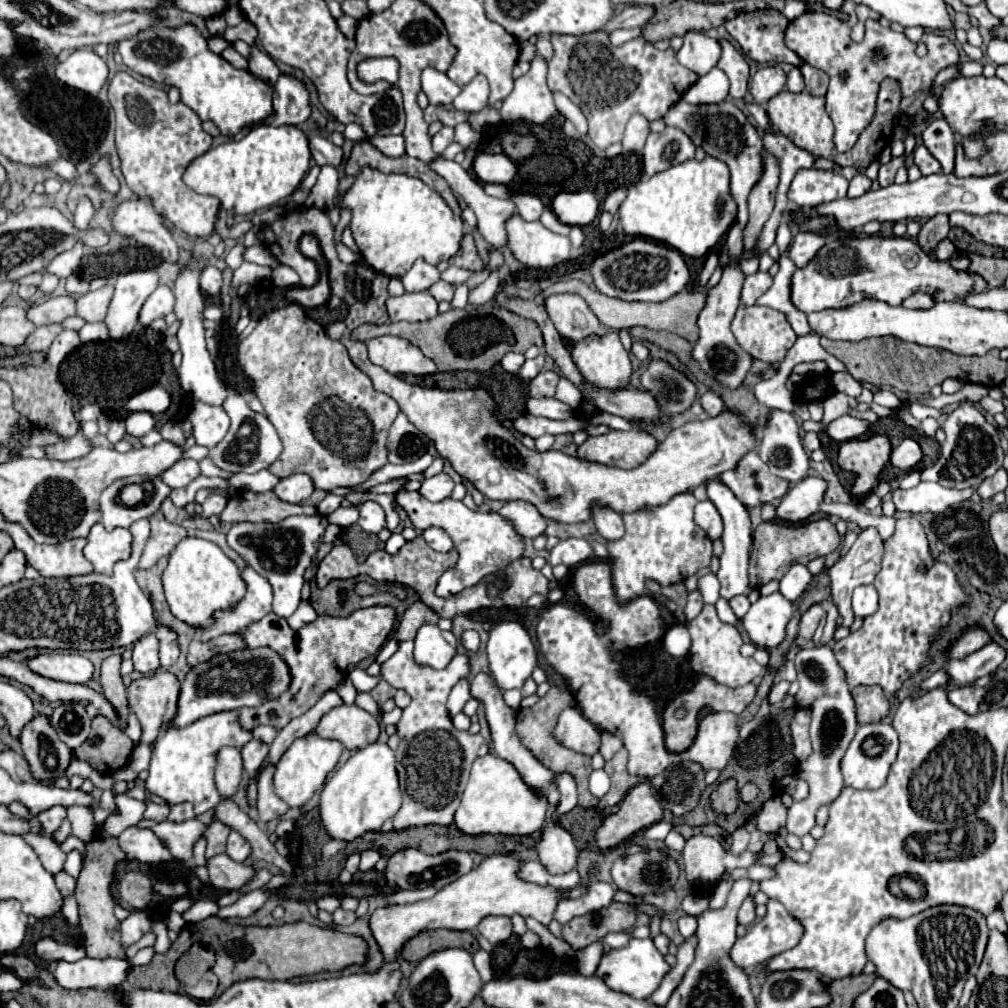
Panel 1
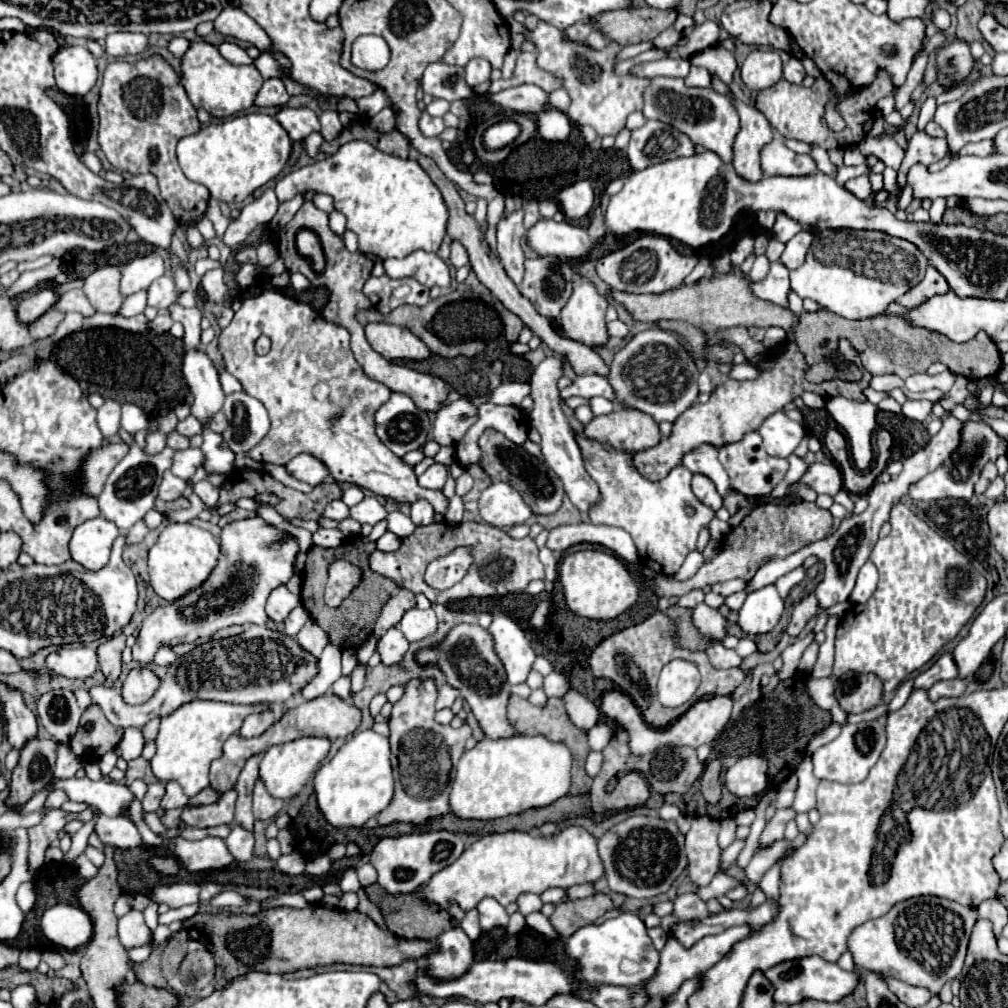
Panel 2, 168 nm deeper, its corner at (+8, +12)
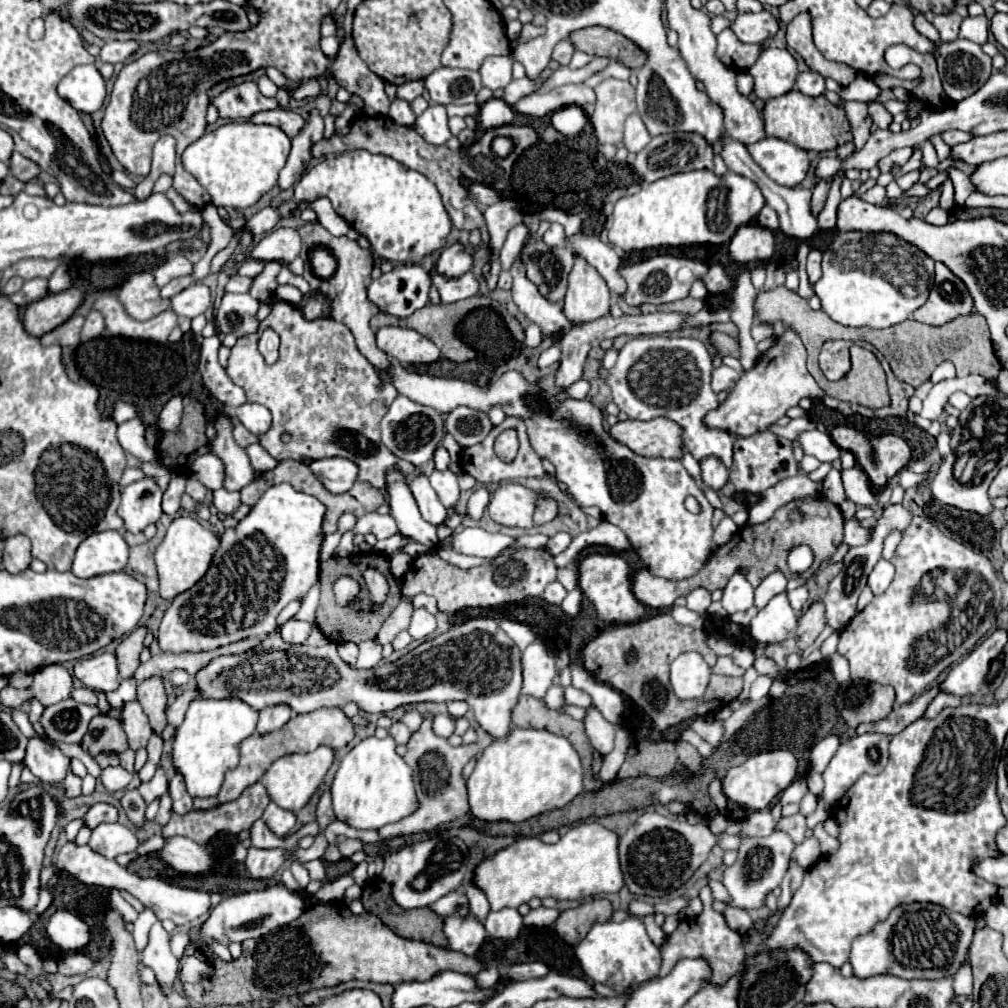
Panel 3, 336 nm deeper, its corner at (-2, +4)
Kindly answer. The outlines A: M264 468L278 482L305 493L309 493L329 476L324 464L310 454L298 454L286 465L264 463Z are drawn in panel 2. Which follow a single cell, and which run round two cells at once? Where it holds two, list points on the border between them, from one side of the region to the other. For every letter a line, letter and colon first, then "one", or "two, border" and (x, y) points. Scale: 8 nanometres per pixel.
A: two, border (283, 465), (290, 475), (308, 483), (312, 487)

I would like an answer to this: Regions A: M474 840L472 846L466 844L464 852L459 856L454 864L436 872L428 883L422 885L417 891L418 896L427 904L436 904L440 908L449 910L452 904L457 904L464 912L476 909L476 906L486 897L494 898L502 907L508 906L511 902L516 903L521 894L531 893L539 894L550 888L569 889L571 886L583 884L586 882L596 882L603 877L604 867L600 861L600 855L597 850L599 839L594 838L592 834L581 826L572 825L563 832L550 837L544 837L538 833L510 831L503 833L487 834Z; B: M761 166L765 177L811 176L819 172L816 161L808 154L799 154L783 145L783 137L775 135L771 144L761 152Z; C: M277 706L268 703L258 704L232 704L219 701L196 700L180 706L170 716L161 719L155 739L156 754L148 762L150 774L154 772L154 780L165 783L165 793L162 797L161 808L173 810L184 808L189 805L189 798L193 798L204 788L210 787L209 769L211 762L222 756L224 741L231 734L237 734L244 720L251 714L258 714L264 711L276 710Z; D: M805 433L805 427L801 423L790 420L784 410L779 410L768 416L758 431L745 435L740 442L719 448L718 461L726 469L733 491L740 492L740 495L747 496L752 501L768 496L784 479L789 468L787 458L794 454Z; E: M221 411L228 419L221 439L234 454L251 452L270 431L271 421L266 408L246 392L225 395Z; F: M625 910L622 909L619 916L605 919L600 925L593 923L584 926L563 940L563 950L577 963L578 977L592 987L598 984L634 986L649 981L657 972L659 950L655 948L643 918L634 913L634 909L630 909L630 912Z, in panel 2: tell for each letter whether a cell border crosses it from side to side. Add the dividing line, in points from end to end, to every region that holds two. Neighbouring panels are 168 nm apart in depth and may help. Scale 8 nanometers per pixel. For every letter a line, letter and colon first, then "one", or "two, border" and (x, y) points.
A: one
B: one
C: two, border (165, 783), (168, 780), (174, 780), (189, 797)
D: two, border (758, 431), (757, 433), (760, 436), (763, 448), (770, 455), (786, 459)
E: one
F: one

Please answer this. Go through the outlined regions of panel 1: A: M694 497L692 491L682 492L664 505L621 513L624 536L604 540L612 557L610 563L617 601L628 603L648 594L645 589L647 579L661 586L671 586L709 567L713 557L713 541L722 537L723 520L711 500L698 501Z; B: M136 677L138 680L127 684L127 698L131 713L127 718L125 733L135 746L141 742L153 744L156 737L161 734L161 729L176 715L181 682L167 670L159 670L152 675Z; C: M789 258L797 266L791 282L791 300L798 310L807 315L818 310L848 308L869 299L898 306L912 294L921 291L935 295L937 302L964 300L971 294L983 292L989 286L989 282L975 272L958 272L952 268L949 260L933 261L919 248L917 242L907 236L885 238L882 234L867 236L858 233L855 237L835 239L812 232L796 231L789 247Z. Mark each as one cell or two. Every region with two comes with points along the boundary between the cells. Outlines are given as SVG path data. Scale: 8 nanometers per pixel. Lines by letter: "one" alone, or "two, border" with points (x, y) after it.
A: two, border (699, 501), (694, 506), (694, 521), (713, 540)
B: two, border (131, 713), (139, 722), (141, 741)
C: two, border (826, 238), (821, 248), (809, 262), (797, 269)

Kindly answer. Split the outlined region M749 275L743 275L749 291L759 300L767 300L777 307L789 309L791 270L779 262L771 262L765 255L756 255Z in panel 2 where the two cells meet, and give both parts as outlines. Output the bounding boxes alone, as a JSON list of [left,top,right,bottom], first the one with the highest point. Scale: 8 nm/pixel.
[[748,255,771,281],[743,262,791,309]]

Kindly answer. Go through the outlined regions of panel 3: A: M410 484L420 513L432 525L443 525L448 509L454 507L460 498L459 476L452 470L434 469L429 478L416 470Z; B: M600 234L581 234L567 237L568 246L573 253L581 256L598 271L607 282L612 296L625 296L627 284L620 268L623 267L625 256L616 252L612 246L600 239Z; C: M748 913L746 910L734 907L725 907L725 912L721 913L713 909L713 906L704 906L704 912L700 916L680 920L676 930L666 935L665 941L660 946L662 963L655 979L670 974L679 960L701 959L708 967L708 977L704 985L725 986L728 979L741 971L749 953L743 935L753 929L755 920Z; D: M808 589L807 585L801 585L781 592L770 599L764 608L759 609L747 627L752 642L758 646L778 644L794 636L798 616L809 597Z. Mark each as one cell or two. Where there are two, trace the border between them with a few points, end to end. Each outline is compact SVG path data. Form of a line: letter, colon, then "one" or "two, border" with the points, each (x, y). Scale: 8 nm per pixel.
A: two, border (429, 478), (428, 481), (439, 501), (447, 509)
B: one
C: two, border (723, 913), (727, 924), (742, 935)
D: two, border (787, 591), (787, 599), (798, 615)

